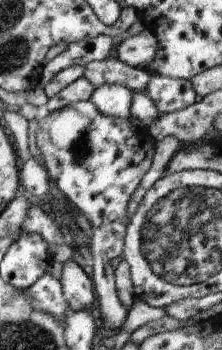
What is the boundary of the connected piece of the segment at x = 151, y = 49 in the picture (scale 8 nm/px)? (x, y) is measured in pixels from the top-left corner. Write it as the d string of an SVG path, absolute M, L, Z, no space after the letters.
M148 28L135 36L124 36L114 45L113 55L128 66L146 68L156 54L156 37Z

